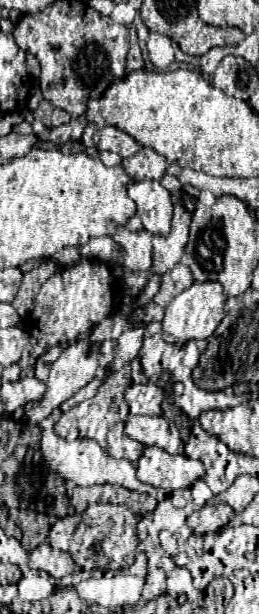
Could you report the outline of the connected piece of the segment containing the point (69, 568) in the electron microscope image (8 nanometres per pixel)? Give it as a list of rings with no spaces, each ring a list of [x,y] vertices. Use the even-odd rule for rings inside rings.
[[[40,544],[38,548],[34,548],[30,552],[28,568],[32,568],[32,570],[44,570],[52,578],[62,578],[62,576],[72,574],[76,570],[76,564],[68,556],[68,552],[54,550],[48,544]]]

